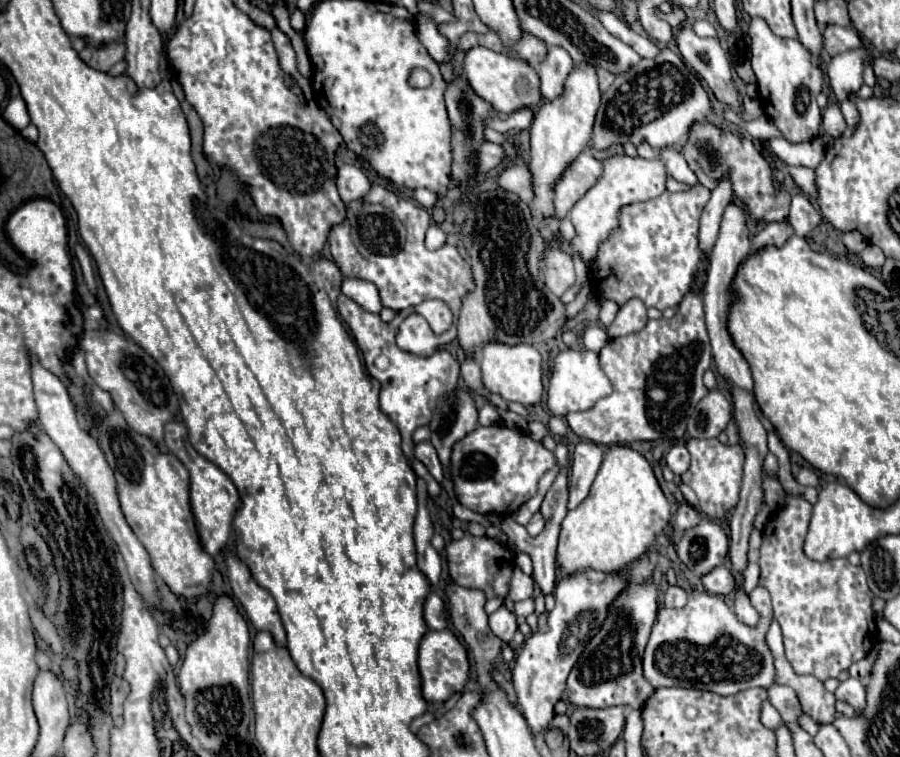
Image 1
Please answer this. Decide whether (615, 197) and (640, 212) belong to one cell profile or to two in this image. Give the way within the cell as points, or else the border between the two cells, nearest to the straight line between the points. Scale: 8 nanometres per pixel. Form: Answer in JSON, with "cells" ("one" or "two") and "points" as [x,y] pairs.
{"cells":"two","points":[[594,261],[600,244],[607,240],[613,229],[618,228],[618,214],[625,205],[654,199],[662,195],[666,190]]}

